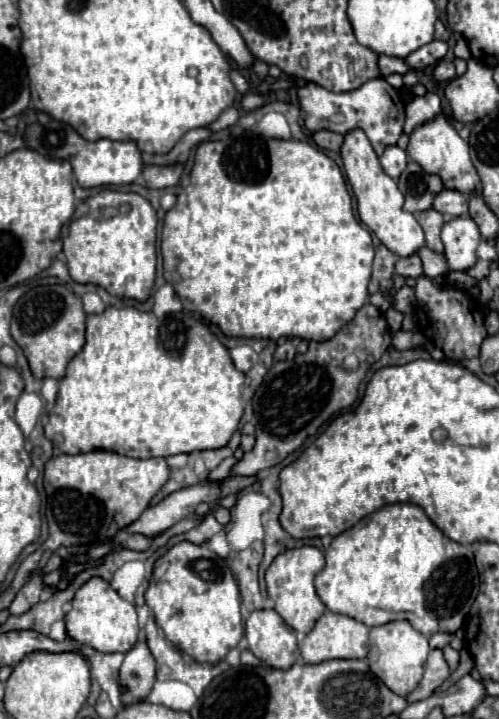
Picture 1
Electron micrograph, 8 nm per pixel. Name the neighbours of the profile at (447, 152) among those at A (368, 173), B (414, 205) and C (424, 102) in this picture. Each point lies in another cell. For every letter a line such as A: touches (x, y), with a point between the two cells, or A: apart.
A: apart
B: touches (427, 172)
C: touches (424, 123)

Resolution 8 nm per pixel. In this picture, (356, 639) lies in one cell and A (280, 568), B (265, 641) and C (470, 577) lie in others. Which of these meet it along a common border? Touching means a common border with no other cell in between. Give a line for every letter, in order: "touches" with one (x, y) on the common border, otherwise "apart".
A: touches (315, 624)
B: touches (299, 650)
C: touches (349, 617)

